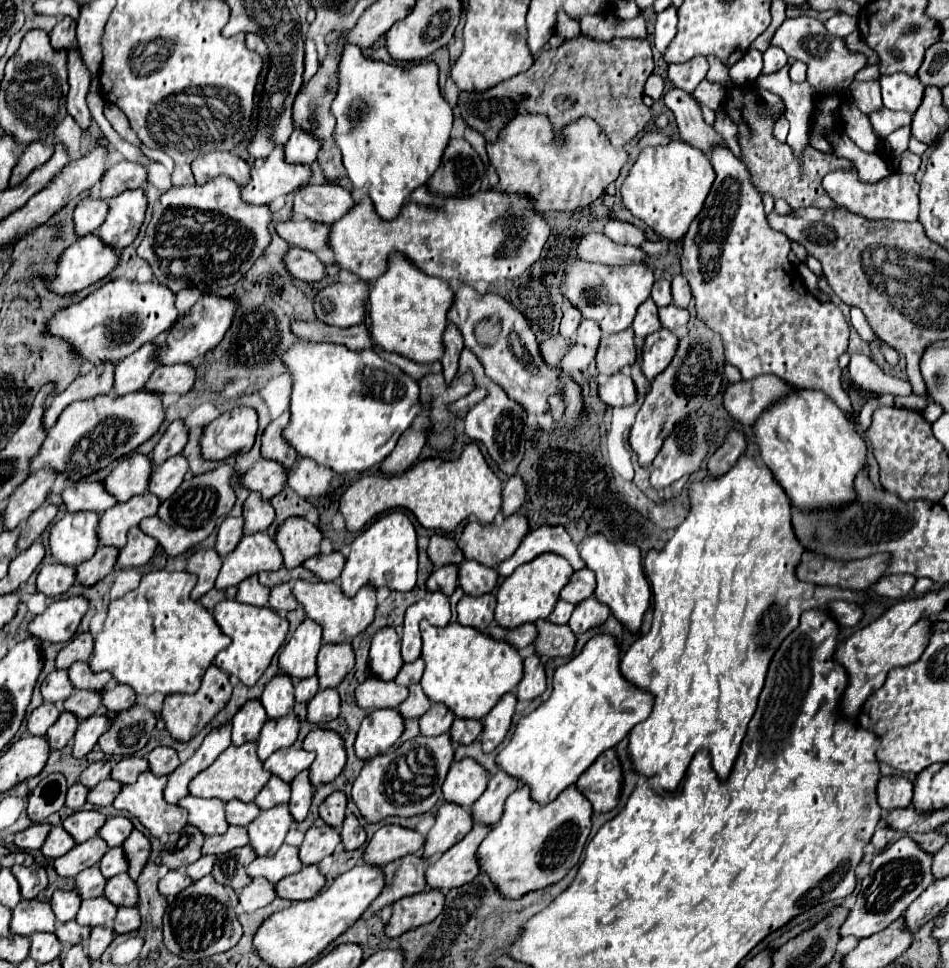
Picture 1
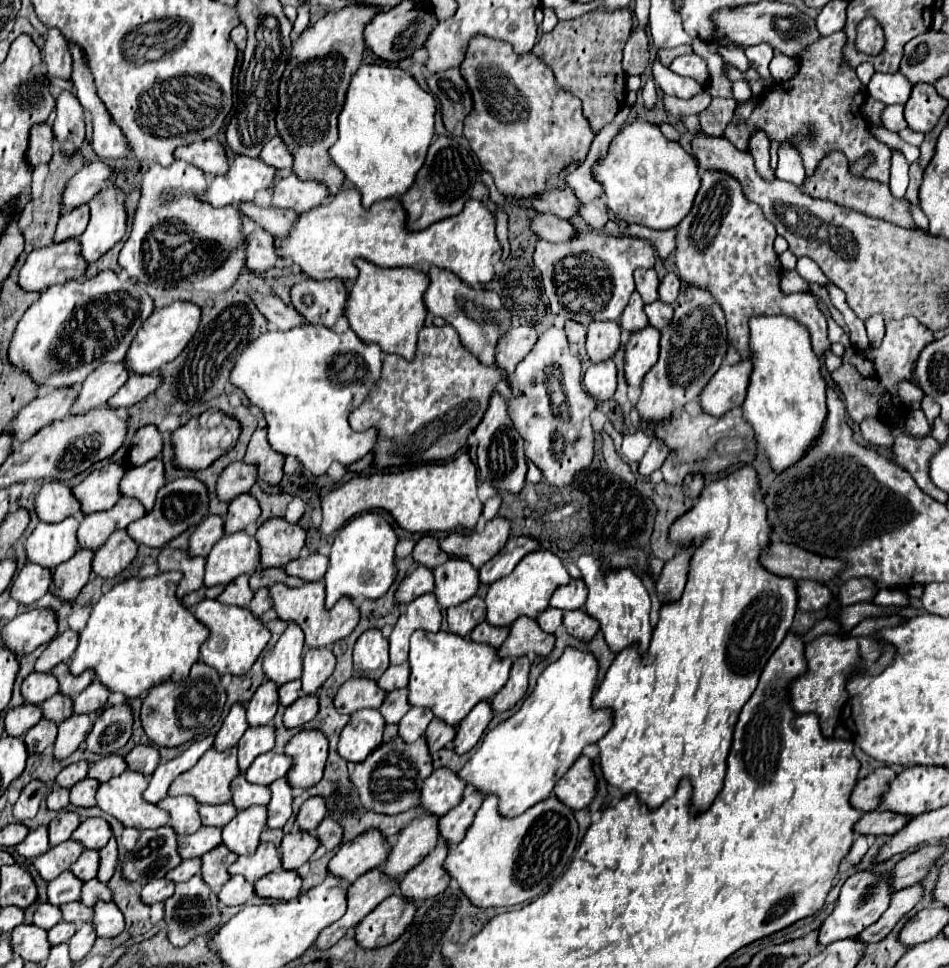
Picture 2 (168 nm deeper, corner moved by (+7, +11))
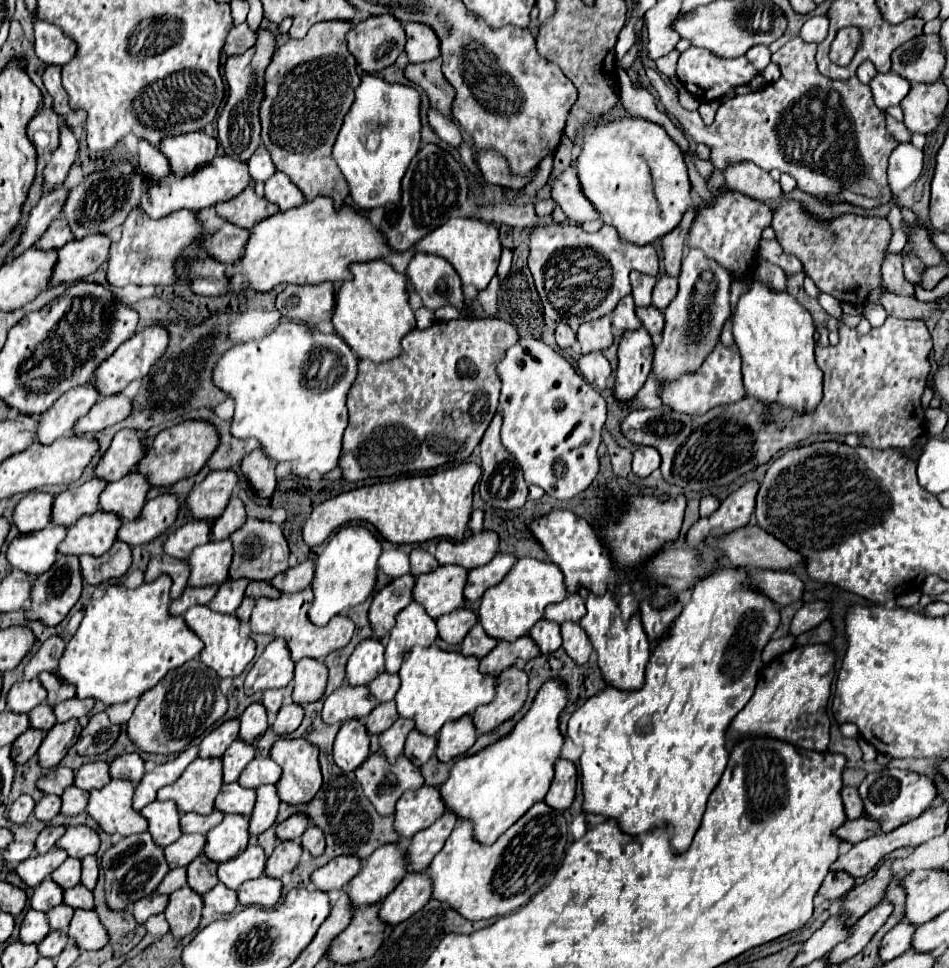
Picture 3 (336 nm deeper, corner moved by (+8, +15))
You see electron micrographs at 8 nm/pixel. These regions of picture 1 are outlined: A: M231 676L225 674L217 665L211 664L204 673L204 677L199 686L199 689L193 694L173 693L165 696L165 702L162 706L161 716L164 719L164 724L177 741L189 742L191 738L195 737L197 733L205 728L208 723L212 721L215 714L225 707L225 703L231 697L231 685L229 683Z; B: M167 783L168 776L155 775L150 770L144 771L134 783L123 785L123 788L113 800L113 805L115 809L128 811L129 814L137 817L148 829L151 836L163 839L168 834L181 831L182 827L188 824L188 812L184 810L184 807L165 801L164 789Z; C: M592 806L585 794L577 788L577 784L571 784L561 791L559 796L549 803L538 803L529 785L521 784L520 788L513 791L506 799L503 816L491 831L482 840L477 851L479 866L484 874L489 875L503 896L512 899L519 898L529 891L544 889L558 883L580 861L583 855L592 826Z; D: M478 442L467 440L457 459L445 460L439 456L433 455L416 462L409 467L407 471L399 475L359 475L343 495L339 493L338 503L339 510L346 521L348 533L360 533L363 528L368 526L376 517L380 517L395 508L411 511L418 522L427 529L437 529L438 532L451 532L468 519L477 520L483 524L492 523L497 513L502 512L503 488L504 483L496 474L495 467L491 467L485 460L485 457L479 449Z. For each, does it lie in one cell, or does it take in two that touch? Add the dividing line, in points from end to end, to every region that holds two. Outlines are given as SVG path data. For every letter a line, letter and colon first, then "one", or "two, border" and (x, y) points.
A: one
B: one
C: one
D: one

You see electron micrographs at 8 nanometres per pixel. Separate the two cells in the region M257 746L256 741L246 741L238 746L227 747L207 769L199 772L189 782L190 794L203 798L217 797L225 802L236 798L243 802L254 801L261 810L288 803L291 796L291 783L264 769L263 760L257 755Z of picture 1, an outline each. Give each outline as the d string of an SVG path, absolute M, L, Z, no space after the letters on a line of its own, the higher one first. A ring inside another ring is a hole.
M246 741L238 746L227 747L207 769L199 772L189 782L190 794L203 798L217 797L225 802L236 798L243 802L254 801L272 777L272 773L264 769L263 760L257 755L257 746L256 741Z
M272 775L269 782L257 794L254 800L261 810L272 809L281 803L288 803L291 796L291 783L283 781L281 777Z

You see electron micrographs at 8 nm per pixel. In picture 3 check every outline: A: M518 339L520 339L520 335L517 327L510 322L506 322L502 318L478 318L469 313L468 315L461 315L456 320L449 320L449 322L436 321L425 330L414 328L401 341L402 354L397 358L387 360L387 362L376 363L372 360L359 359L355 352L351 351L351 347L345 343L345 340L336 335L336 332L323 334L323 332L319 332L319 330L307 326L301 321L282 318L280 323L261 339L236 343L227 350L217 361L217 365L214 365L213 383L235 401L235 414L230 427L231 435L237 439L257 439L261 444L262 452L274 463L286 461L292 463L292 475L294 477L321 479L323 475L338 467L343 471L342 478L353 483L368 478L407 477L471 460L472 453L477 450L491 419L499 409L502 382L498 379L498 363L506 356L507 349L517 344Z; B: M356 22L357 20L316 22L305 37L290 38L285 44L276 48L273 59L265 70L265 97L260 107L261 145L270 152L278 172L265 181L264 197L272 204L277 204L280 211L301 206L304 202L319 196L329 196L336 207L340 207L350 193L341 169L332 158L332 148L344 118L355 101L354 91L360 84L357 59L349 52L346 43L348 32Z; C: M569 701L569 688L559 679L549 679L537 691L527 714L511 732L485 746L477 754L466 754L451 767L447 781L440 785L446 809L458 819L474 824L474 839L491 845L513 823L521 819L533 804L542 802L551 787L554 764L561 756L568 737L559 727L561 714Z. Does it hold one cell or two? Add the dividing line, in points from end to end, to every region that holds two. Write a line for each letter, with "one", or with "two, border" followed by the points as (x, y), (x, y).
A: two, border (360, 359), (357, 364), (356, 377), (346, 395), (347, 424), (343, 430), (338, 466)
B: two, border (278, 171), (282, 171), (298, 187), (306, 200)
C: one

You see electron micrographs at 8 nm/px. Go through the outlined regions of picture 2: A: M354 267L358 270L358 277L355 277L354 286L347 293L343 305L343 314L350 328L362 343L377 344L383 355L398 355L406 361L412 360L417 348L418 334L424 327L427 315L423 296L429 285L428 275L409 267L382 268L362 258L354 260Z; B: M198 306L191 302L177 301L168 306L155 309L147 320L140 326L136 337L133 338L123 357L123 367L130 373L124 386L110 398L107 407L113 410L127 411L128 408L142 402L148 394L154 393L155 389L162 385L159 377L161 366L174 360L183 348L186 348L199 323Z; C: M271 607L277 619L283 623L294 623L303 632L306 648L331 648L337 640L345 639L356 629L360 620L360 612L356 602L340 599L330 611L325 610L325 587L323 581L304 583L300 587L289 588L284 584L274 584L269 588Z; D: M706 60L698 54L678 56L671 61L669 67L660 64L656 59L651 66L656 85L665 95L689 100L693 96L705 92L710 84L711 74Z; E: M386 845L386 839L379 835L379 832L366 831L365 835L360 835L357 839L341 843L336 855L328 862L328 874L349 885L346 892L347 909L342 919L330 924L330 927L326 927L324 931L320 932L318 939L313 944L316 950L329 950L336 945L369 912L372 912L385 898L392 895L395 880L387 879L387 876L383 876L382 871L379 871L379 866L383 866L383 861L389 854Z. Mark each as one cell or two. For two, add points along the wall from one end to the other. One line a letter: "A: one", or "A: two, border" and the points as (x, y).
A: one
B: two, border (158, 373), (144, 374), (130, 374)
C: one
D: two, border (668, 69), (679, 75), (692, 78), (705, 88)
E: two, border (378, 868), (373, 867), (362, 873), (349, 885)

